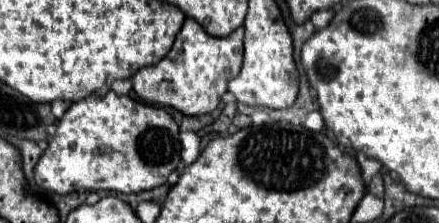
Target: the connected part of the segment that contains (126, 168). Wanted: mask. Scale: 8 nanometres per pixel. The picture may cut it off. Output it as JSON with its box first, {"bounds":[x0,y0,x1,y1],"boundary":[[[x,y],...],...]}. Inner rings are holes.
{"bounds":[35,91,181,195],"boundary":[[[109,91],[107,95],[103,97],[89,97],[89,99],[83,99],[83,101],[77,101],[73,103],[65,115],[57,121],[57,131],[55,135],[49,139],[49,147],[43,151],[43,155],[39,157],[37,165],[35,165],[35,183],[45,191],[45,193],[59,193],[59,195],[65,195],[65,193],[73,193],[73,191],[79,191],[79,189],[85,189],[85,191],[113,191],[113,193],[139,193],[139,191],[147,191],[147,189],[153,189],[153,187],[159,187],[163,183],[163,179],[177,169],[179,161],[181,161],[181,145],[179,145],[179,127],[177,123],[173,121],[173,117],[161,109],[161,107],[151,107],[151,105],[145,105],[141,101],[135,101],[127,95],[117,95],[113,91]]]}

